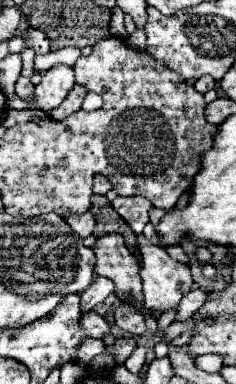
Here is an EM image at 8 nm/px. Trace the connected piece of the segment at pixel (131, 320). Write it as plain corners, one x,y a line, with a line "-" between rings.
121,304
117,310
115,310
115,324
123,330
127,330
129,334
133,336
139,336
139,334
145,334
145,314
129,304

